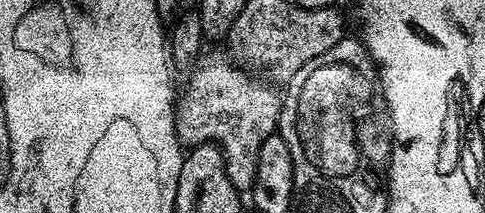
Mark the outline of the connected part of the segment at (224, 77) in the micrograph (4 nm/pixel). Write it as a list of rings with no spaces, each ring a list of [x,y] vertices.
[[[215,54],[200,60],[199,67],[187,78],[187,87],[178,95],[175,131],[180,143],[188,147],[204,144],[218,146],[223,152],[225,168],[229,172],[233,188],[246,192],[255,185],[257,156],[261,156],[261,144],[265,144],[270,134],[276,133],[281,94],[262,77],[250,78],[244,69],[234,61],[231,62],[226,62]]]

